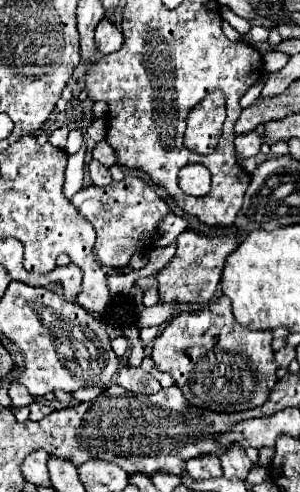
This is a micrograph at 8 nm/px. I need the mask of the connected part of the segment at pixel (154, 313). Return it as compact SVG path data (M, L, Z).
M157 303L155 307L145 307L139 315L137 315L137 321L135 325L137 327L151 327L151 325L163 325L169 315L173 315L177 305L161 305Z

